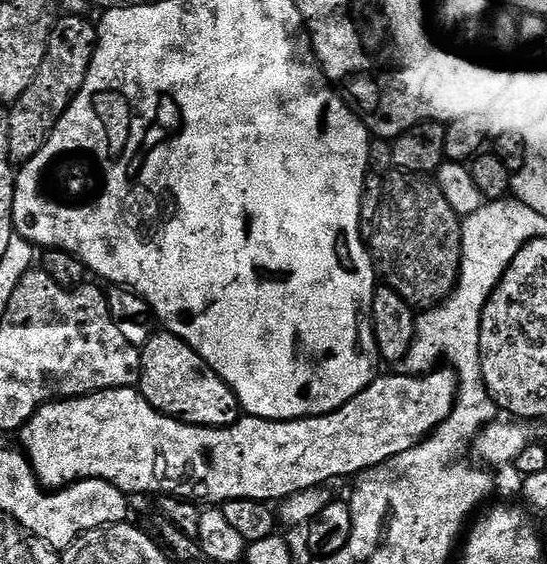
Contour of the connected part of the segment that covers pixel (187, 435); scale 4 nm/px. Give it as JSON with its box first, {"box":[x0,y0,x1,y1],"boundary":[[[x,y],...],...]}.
{"box":[20,369,458,505],"boundary":[[[435,369],[430,374],[424,375],[404,375],[401,373],[395,373],[395,375],[382,375],[379,374],[377,378],[375,378],[373,383],[369,383],[363,391],[357,395],[356,397],[352,397],[343,407],[340,409],[336,409],[332,413],[328,413],[327,415],[314,415],[311,419],[288,419],[285,421],[279,421],[277,419],[256,419],[253,417],[242,417],[239,418],[237,423],[232,424],[231,427],[197,427],[196,425],[192,425],[191,423],[182,423],[179,419],[173,419],[172,417],[168,417],[164,413],[160,413],[157,409],[155,409],[144,396],[142,396],[141,391],[132,388],[132,387],[117,387],[116,389],[112,389],[111,391],[93,391],[91,395],[79,395],[77,397],[63,397],[57,401],[51,401],[48,403],[43,403],[41,407],[39,407],[38,411],[34,416],[26,422],[25,427],[21,428],[20,436],[22,435],[22,444],[20,444],[21,450],[24,452],[27,459],[30,460],[30,468],[34,470],[34,475],[38,478],[38,482],[42,484],[43,488],[46,489],[57,489],[60,487],[69,487],[72,483],[78,483],[82,479],[103,479],[104,481],[108,481],[112,485],[116,485],[116,489],[120,489],[121,491],[125,491],[127,496],[134,497],[134,495],[142,495],[145,491],[158,491],[157,493],[161,493],[163,496],[177,496],[180,499],[187,499],[191,501],[197,501],[202,505],[221,505],[226,502],[227,499],[260,499],[263,501],[281,501],[286,499],[289,495],[295,495],[296,493],[300,493],[301,491],[307,491],[308,489],[312,489],[313,487],[321,487],[323,485],[330,485],[330,482],[333,479],[342,479],[345,475],[358,475],[361,476],[363,473],[369,472],[371,469],[377,469],[383,465],[389,464],[393,461],[397,455],[403,455],[408,449],[412,449],[417,445],[417,443],[422,442],[423,439],[429,437],[434,430],[437,429],[438,426],[441,425],[442,422],[446,420],[448,417],[448,413],[452,411],[454,408],[454,398],[458,396],[458,381],[455,375],[455,372],[450,369],[445,369],[446,371],[442,371],[442,369]]]}

